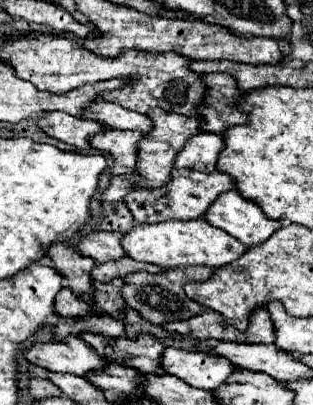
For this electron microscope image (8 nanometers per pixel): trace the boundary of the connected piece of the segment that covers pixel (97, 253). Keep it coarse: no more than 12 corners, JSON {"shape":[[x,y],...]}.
{"shape":[[92,231],[78,251],[96,263],[126,257],[122,233]]}

